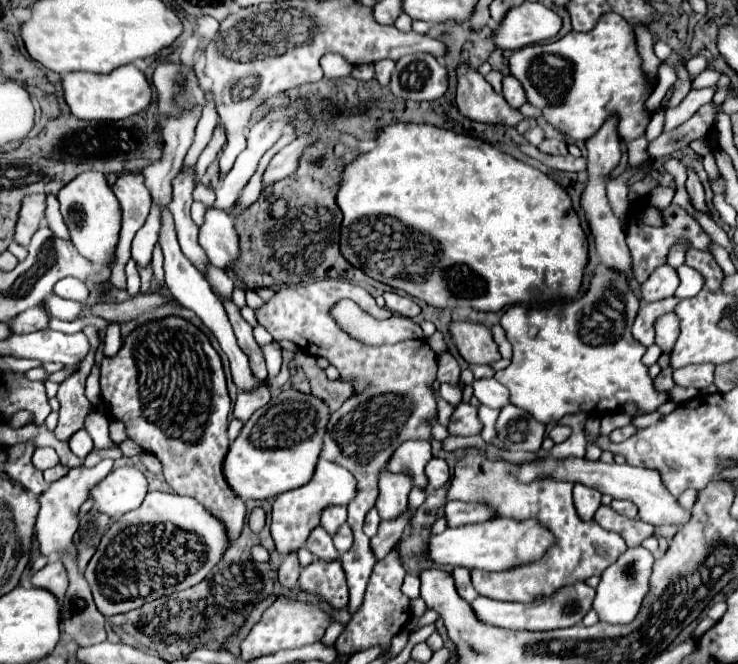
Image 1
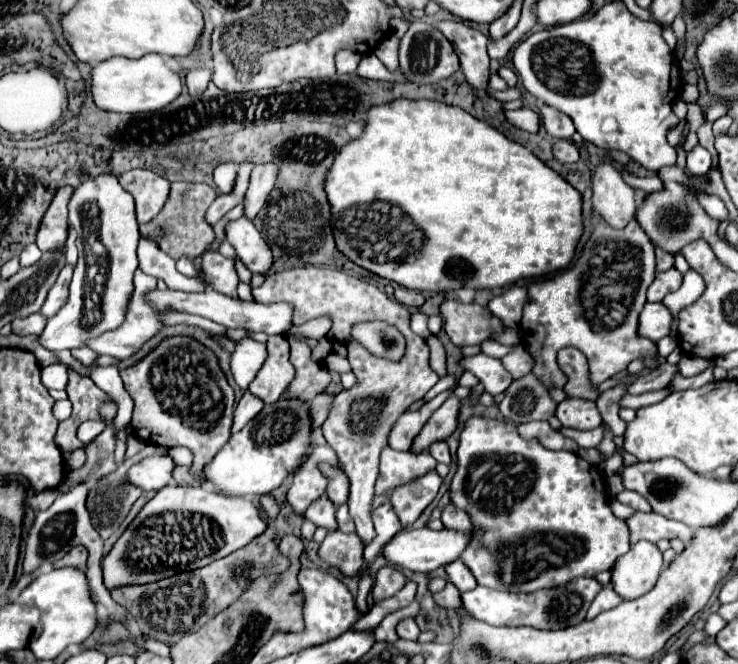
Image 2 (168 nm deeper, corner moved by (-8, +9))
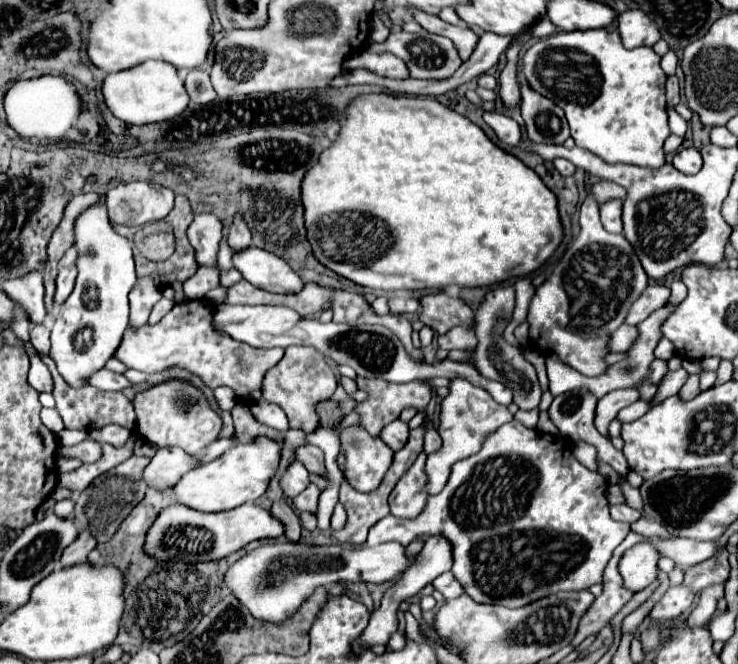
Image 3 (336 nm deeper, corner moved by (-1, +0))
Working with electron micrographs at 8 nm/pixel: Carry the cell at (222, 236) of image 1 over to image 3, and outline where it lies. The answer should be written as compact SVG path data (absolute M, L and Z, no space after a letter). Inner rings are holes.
M249 247L233 255L233 265L255 287L269 293L299 293L301 277L281 259L259 247Z

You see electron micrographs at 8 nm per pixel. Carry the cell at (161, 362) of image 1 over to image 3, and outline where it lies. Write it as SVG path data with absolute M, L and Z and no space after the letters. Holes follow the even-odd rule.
M183 381L161 383L137 393L133 405L137 413L137 433L157 447L181 447L191 455L199 455L221 431L221 417L209 407L203 393Z

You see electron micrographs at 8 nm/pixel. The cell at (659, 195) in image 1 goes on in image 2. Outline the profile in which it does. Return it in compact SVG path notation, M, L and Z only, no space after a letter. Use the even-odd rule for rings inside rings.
M652 174L652 176L646 176L646 178L638 178L638 176L636 176L636 182L634 182L632 186L640 188L640 190L644 190L644 192L648 192L648 194L658 192L658 190L664 190L662 180L660 180L658 174Z

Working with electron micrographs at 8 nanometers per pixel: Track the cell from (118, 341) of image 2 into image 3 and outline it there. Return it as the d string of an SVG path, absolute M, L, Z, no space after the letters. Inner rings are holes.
M191 299L177 303L157 325L127 329L115 353L129 369L145 373L161 373L171 367L187 369L197 375L209 389L231 387L239 401L255 403L261 399L261 381L267 369L277 365L283 349L255 349L233 341L227 333L213 327L213 305L207 299Z

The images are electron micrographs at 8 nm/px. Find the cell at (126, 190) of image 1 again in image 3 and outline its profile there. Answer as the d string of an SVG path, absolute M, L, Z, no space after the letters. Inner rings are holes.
M135 181L121 183L107 193L105 205L109 219L119 225L141 227L145 223L161 221L173 209L175 193L163 185Z

